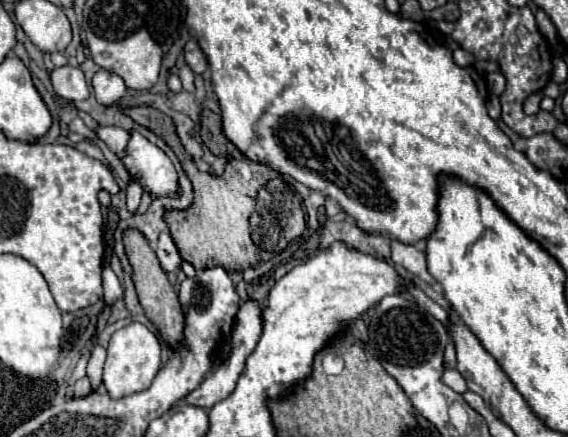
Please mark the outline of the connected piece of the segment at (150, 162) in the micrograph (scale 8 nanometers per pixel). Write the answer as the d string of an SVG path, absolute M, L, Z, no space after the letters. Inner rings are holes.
M130 132L128 156L122 160L132 176L138 176L150 196L172 196L178 190L178 176L170 158L142 134Z

